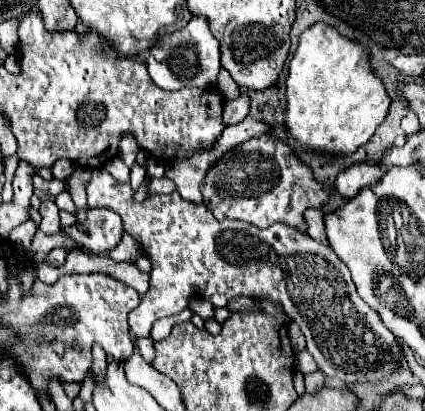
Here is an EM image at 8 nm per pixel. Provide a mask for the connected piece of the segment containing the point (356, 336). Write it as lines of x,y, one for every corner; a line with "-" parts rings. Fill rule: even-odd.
104,167
94,169
94,177
88,185
88,205
114,209
124,221
124,231
142,245
144,255
152,263
150,289
142,295
140,305
128,315
130,331
136,337
148,337
154,321
184,311
192,295
208,299
214,307
226,307
226,303
236,295
254,295
274,299
286,309
286,313
290,313
292,321
300,325
306,337
306,349
324,375
338,377
340,381
350,385
356,381
380,381
392,369
396,369
394,357
400,353
396,337
384,327
380,315
360,299
350,279
350,271
338,259
338,255
328,245
314,241
310,235
302,235
282,223
270,225
266,229
258,229
244,221
232,219
224,219
220,223
210,213
210,209
206,209
206,205
190,203
178,193
148,195
142,203
134,203
134,189
130,187
130,183
120,183

